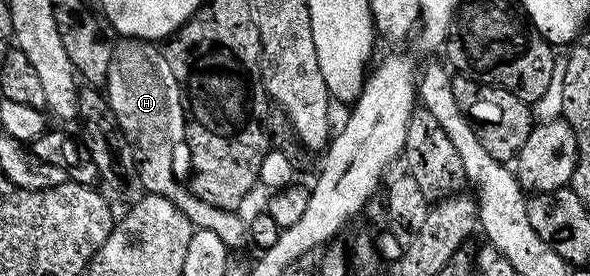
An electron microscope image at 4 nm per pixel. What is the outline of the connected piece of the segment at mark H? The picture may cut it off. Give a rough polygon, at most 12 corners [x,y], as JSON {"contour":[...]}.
{"contour":[[117,39],[108,104],[145,193],[236,250],[241,213],[172,169],[186,140],[180,83],[151,40]]}

